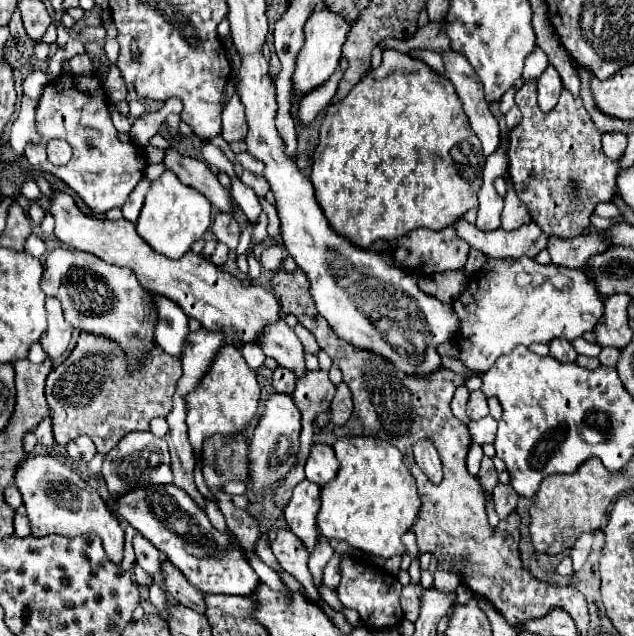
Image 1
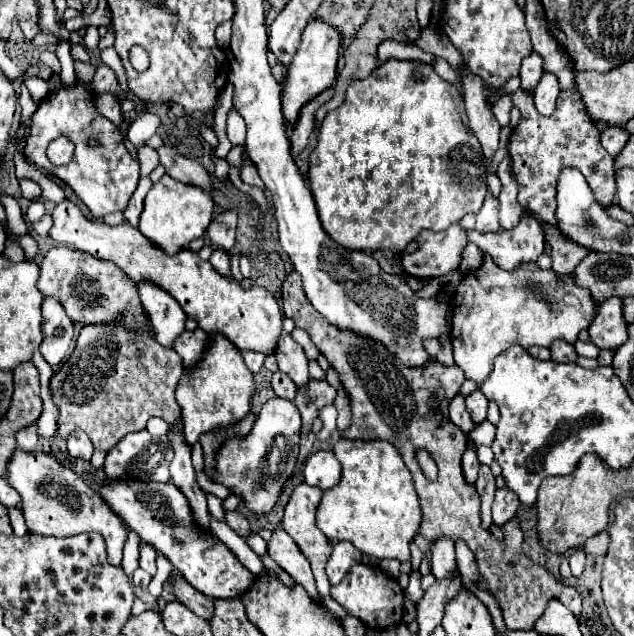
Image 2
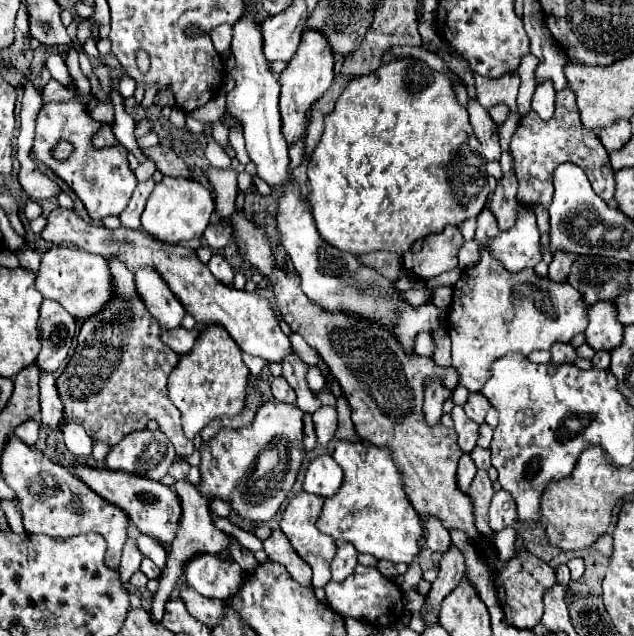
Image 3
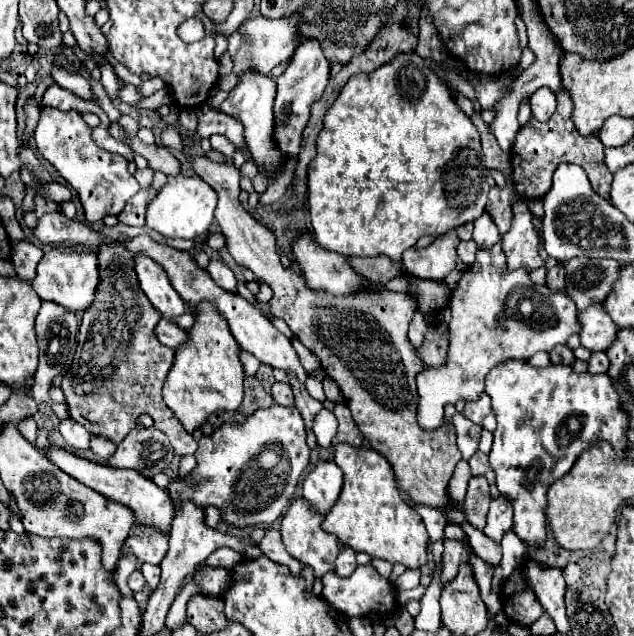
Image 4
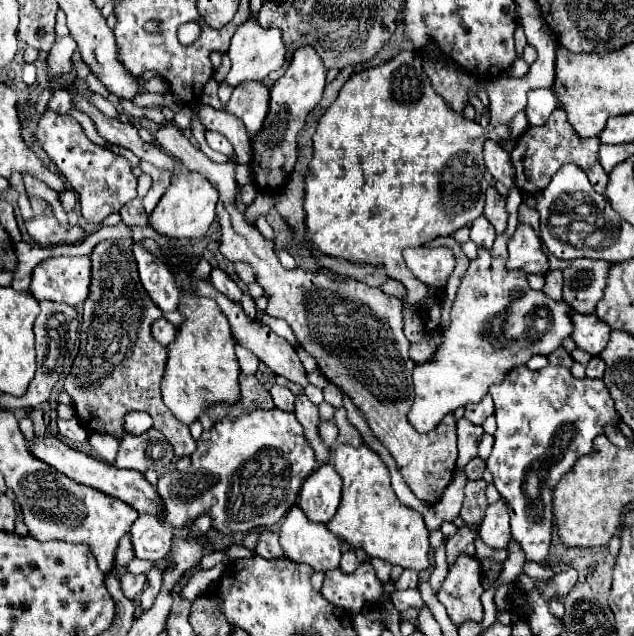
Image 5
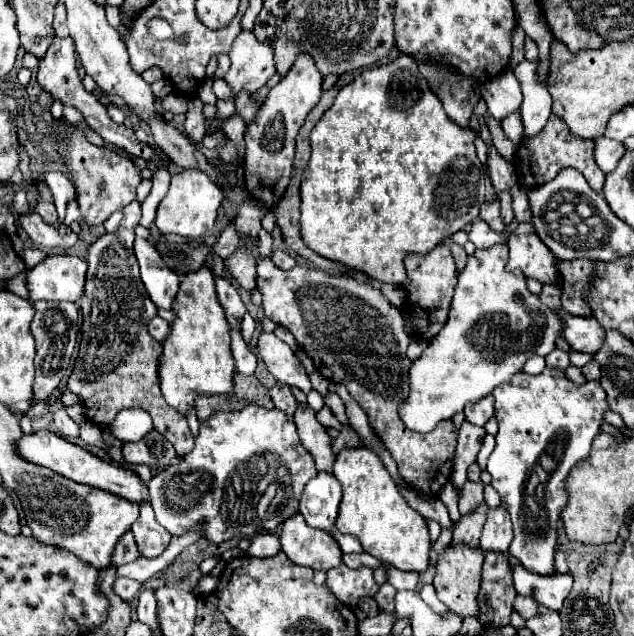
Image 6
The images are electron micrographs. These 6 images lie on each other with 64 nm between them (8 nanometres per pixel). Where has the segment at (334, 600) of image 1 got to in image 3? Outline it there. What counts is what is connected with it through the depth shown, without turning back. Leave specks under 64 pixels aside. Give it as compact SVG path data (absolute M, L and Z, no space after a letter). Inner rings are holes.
M302 490L288 502L288 506L284 510L284 516L280 520L280 530L288 536L294 550L312 566L312 572L314 572L312 584L314 584L314 588L324 588L324 584L330 582L330 562L336 554L336 544L334 544L332 536L322 534L316 528L316 518L320 516L322 504L324 504L324 500L320 500L320 496L310 496L310 492Z

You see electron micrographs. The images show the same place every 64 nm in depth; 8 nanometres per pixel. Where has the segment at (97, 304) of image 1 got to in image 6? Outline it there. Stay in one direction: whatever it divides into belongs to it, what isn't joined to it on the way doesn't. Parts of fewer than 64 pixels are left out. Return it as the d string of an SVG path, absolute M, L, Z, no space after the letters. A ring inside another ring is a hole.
M48 256L28 272L30 300L78 302L84 294L88 264L78 256Z

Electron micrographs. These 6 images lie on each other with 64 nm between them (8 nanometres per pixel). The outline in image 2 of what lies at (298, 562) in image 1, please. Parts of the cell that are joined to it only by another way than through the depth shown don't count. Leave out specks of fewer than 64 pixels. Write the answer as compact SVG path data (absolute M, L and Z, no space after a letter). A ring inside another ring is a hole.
M282 528L274 530L272 538L268 540L268 554L300 586L304 586L304 590L312 596L312 600L320 602L320 596L316 592L316 586L314 586L314 574L312 574L312 568L308 564L308 558L300 552L300 548L296 548L296 542L292 540L292 536L288 536L288 532L284 532Z

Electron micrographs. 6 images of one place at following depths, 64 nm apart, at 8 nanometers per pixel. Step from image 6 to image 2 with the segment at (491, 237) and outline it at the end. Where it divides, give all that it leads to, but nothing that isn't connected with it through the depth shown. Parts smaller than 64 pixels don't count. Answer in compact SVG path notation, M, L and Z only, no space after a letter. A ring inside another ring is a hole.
M488 190L486 198L484 198L484 206L476 214L476 230L480 230L480 232L496 232L500 228L498 212L500 212L500 202Z

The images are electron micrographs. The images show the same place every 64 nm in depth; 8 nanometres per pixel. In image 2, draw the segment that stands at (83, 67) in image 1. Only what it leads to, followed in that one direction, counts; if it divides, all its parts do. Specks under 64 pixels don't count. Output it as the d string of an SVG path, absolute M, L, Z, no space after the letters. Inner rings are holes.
M74 60L74 70L76 70L76 78L84 82L92 82L92 76L96 72L96 68L90 62L80 62L80 60Z

